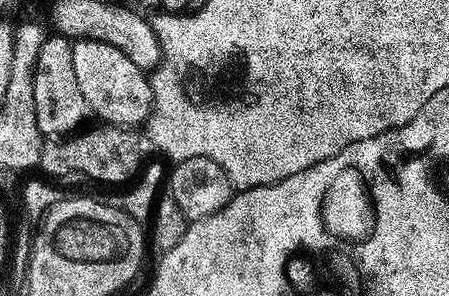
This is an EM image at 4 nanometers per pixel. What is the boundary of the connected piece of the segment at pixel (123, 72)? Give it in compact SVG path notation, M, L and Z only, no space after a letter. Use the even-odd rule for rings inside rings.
M77 39L71 44L74 72L81 84L81 93L88 108L100 115L107 125L138 128L138 123L146 124L152 117L153 98L148 72L143 71L121 49L92 39Z

